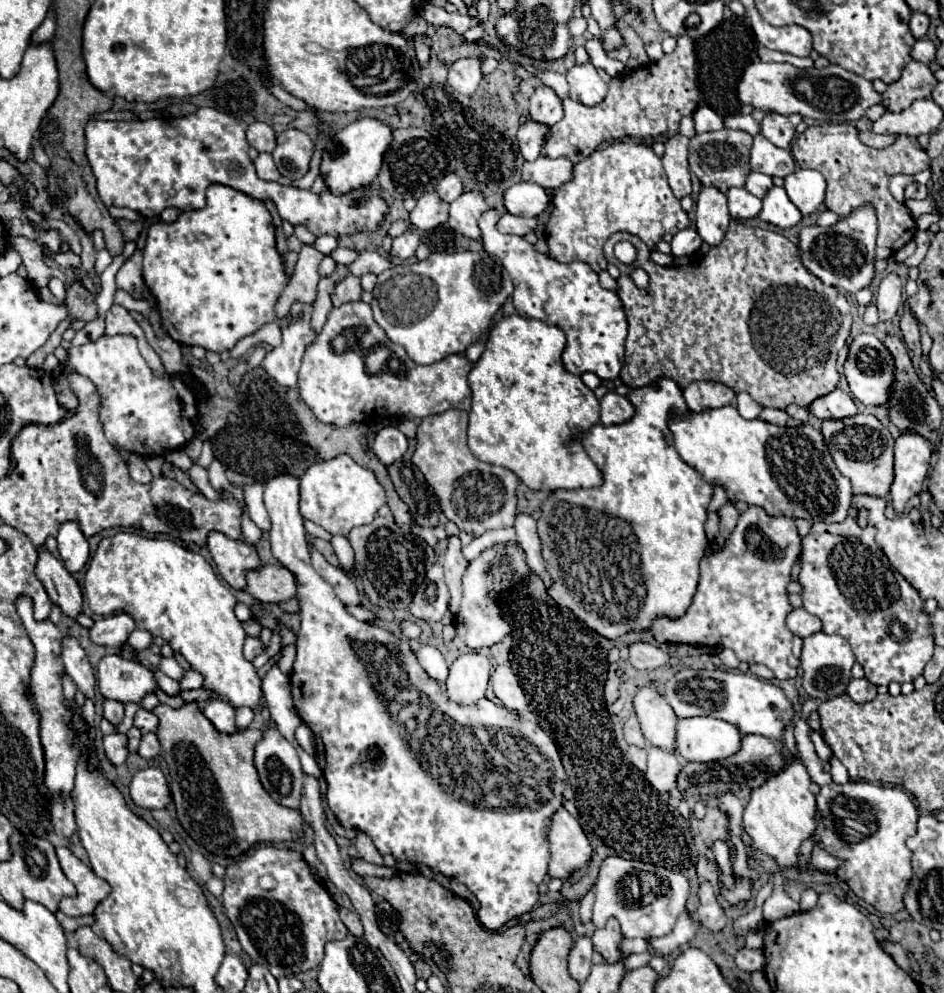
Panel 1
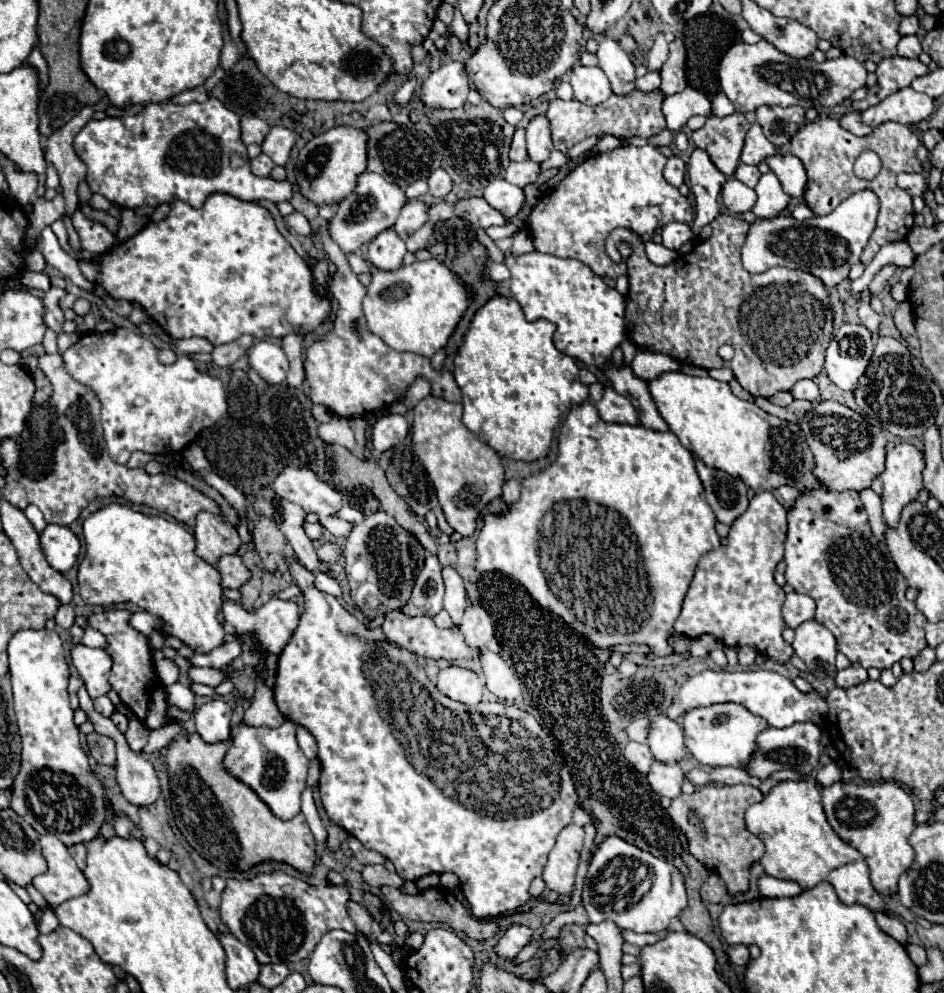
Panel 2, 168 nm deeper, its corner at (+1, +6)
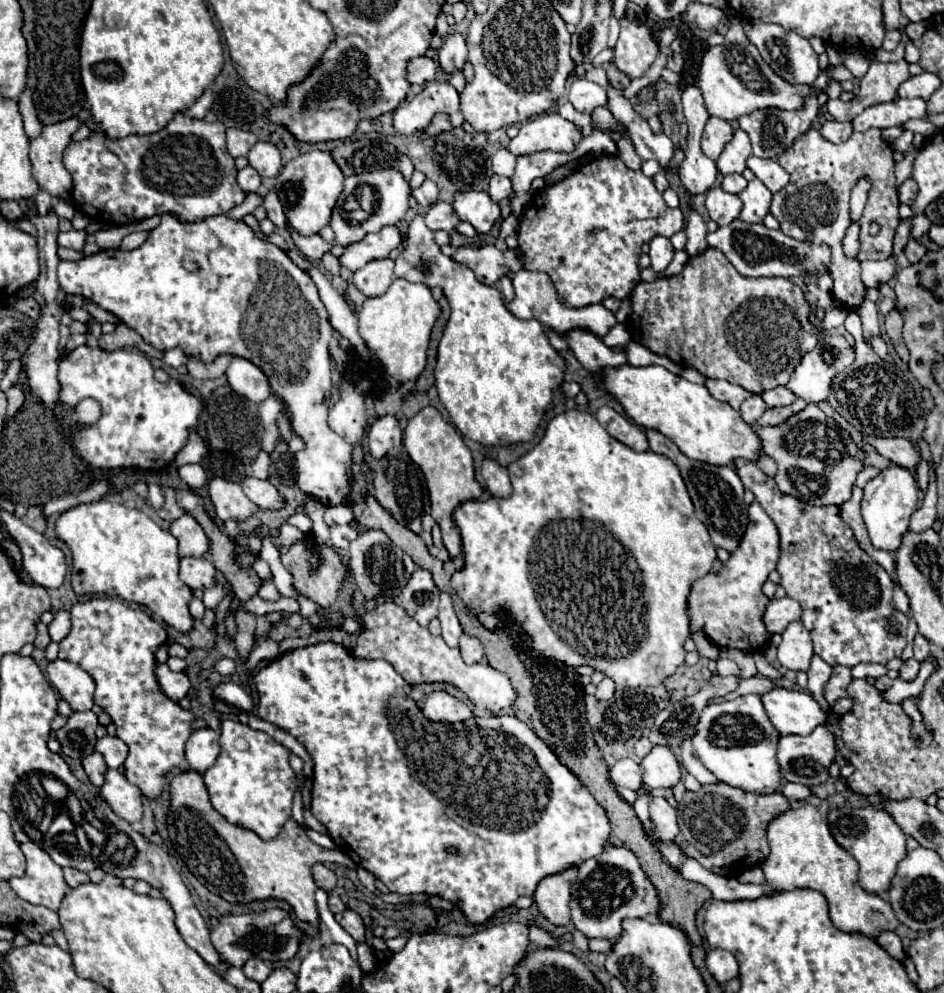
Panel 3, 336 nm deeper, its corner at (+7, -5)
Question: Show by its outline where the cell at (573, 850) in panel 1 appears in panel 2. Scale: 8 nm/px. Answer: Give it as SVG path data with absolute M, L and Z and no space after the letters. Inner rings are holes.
M571 823L567 825L549 853L549 861L543 871L543 879L549 889L557 891L559 895L571 895L573 885L575 885L575 873L579 867L581 859L581 849L583 849L583 839L585 833L579 825Z

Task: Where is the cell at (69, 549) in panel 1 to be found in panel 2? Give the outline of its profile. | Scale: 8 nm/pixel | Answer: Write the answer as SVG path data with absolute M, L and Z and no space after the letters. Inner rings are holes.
M47 525L47 529L41 533L41 547L45 551L49 565L65 573L77 563L81 541L69 527Z

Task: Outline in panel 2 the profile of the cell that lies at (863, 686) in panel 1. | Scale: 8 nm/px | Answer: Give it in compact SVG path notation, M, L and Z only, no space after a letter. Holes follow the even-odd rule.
M851 665L843 671L837 671L837 675L835 675L837 687L855 687L855 685L865 683L867 679L869 679L869 675L861 665Z

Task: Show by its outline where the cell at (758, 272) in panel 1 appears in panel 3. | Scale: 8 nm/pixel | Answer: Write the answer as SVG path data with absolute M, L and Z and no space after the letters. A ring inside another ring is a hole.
M707 248L705 252L689 258L679 276L639 282L631 292L631 314L625 326L633 340L655 354L667 354L679 366L695 368L705 378L721 378L731 384L741 384L751 392L763 392L765 388L785 386L785 380L789 380L789 372L793 372L797 360L801 360L809 348L815 348L819 330L811 324L809 316L811 306L805 300L801 286L781 276L741 276L721 250Z

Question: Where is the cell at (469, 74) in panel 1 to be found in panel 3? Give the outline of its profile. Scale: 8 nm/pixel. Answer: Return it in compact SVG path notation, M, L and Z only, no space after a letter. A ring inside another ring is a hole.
M429 82L413 100L403 102L393 116L393 130L397 134L419 134L429 126L435 112L449 112L453 126L463 126L459 112L459 94L449 82Z

